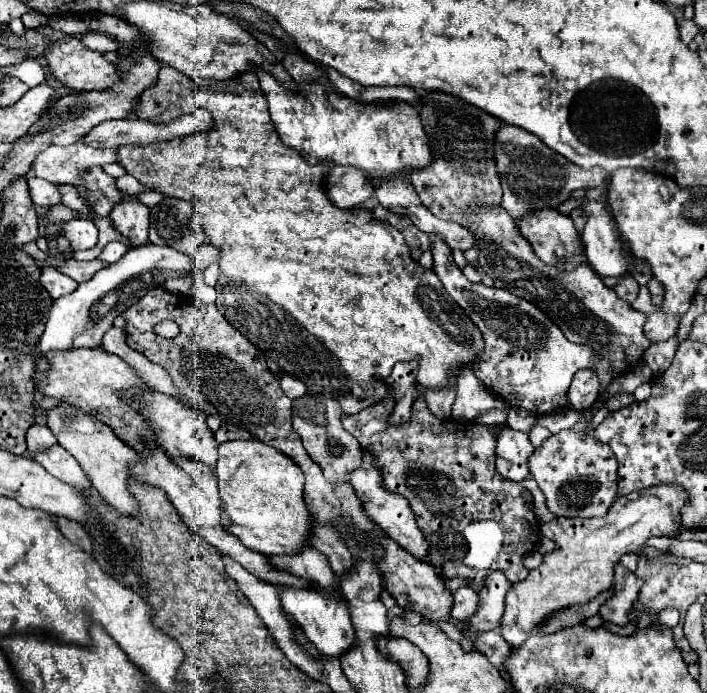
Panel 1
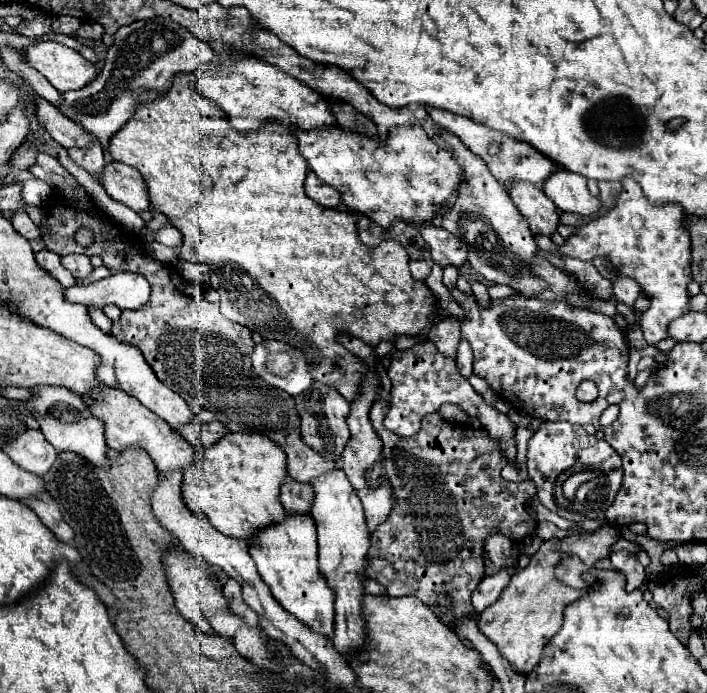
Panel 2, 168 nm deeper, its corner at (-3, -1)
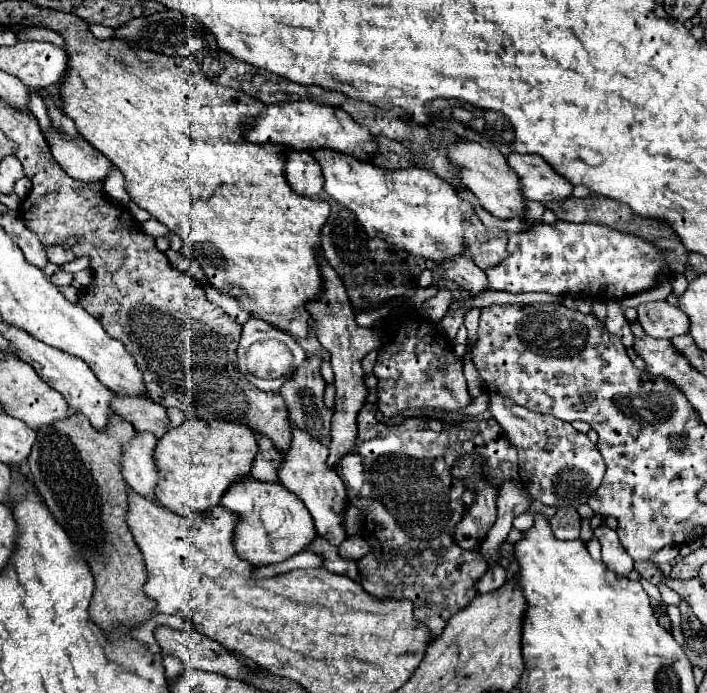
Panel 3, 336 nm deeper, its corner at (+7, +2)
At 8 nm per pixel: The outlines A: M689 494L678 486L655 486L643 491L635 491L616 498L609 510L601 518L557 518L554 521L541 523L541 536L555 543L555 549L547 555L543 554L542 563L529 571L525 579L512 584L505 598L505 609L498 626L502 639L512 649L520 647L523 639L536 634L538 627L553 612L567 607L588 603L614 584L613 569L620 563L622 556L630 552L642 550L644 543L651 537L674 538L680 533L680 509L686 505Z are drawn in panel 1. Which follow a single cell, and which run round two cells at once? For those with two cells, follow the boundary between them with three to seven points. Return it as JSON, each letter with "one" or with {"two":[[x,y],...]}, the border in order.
{"A":"one"}

